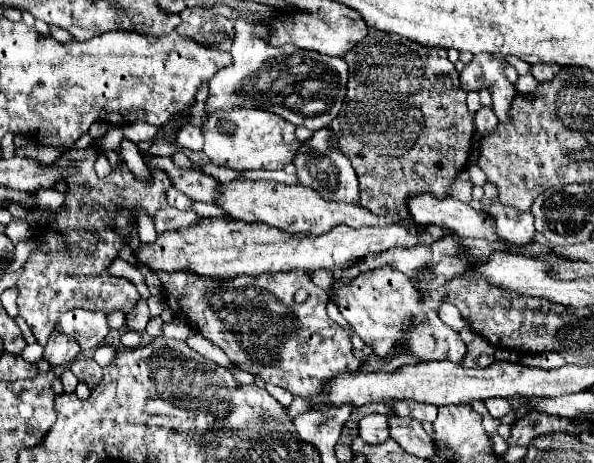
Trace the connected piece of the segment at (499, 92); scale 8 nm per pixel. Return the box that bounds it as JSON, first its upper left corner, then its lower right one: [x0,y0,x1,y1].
[461,54,517,122]

